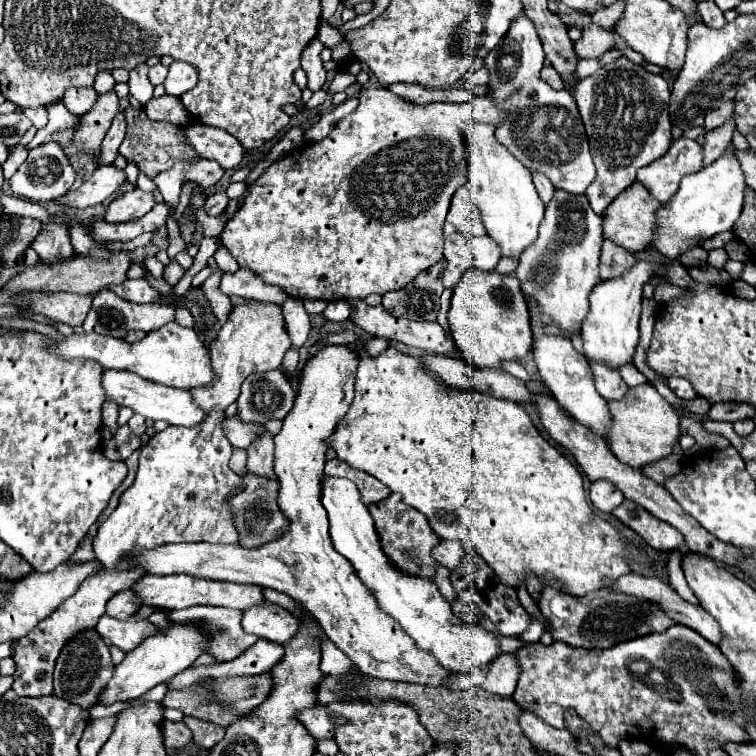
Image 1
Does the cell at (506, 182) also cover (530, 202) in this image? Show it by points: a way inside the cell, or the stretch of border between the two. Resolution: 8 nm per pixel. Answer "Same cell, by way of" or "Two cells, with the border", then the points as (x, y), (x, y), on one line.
Same cell, by way of (519, 189)

